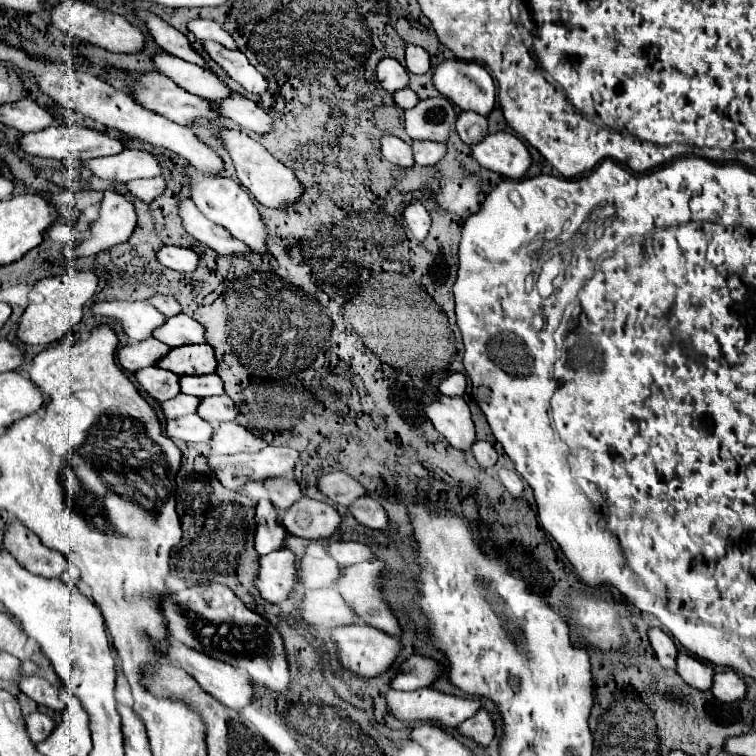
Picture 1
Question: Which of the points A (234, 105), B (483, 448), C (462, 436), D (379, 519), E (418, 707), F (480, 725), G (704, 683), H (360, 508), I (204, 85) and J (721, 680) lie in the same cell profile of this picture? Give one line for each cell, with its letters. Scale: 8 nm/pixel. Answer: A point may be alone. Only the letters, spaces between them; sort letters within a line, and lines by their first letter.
A
B
C
D H
E
F
G
I
J

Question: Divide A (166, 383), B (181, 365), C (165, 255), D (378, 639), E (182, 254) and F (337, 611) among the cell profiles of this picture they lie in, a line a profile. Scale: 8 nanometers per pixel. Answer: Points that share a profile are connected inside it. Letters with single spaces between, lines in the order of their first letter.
A
B
C E
D
F

